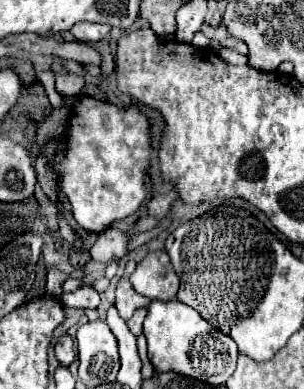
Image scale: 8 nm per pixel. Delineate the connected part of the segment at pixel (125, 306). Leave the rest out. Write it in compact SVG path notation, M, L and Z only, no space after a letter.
M129 261L127 267L125 267L125 275L121 277L121 281L119 281L119 285L117 285L115 307L117 307L119 315L121 315L125 321L135 313L135 309L139 309L139 307L147 307L147 305L151 303L147 297L139 295L139 293L131 287L129 277L131 277L133 271L135 271L135 261Z

